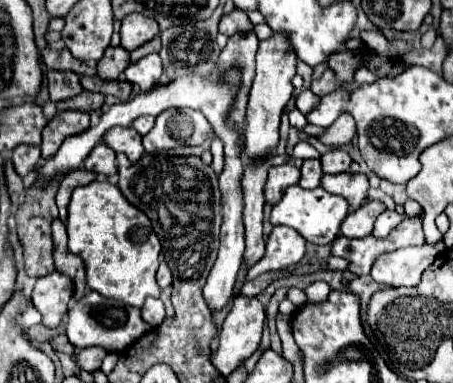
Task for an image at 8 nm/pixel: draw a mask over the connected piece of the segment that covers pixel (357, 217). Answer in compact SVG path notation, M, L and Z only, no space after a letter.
M368 200L366 204L362 204L358 210L350 212L344 218L344 222L340 226L340 232L346 238L364 238L364 236L368 236L372 232L376 218L384 210L386 210L386 206L380 200Z

